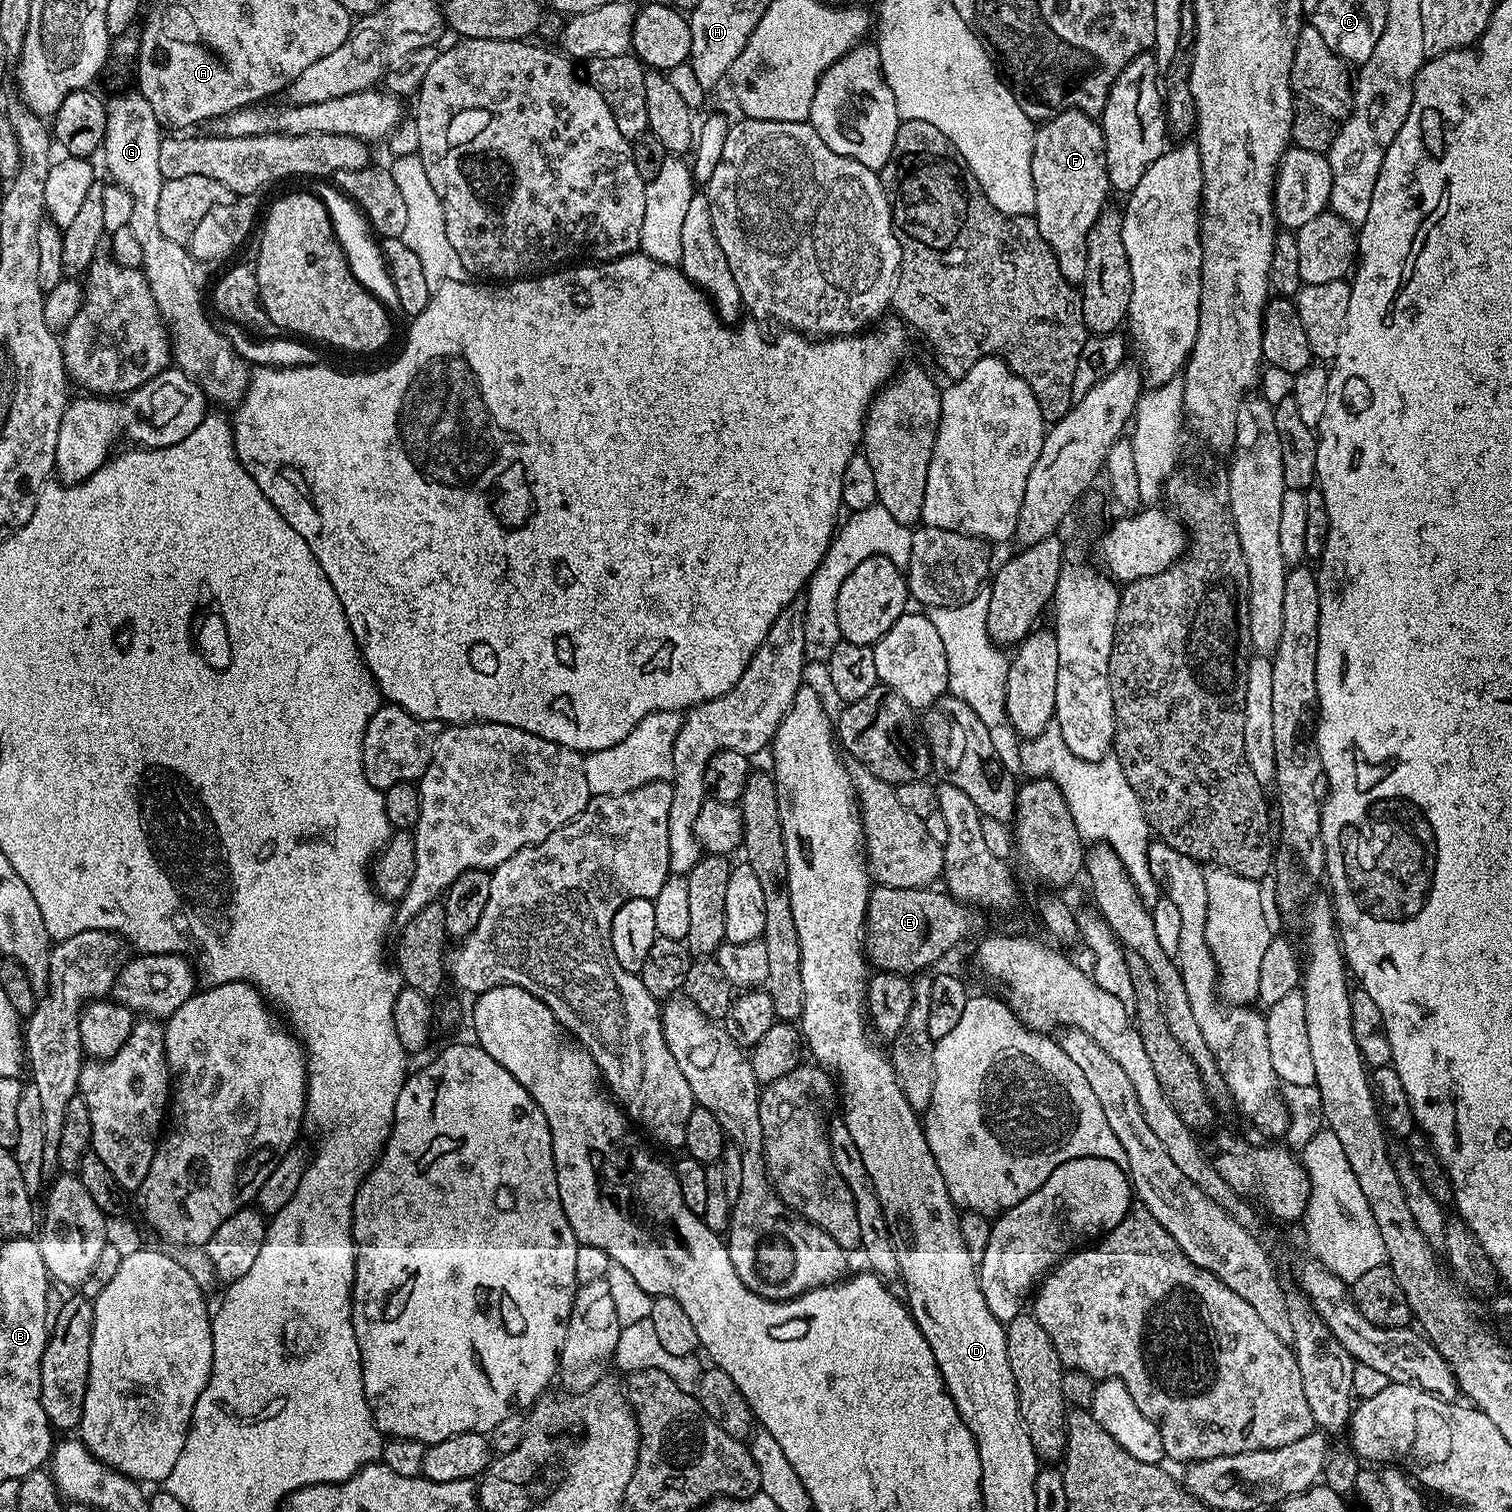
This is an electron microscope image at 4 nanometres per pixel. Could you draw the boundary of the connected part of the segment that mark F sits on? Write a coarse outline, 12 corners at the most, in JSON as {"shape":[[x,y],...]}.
{"shape":[[1060,112],[1036,128],[1036,225],[1083,281],[1109,203],[1103,127]]}

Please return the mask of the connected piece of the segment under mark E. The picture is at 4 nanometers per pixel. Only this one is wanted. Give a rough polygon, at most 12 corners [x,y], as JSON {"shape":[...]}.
{"shape":[[931,887],[869,891],[873,969],[923,973],[979,930]]}

